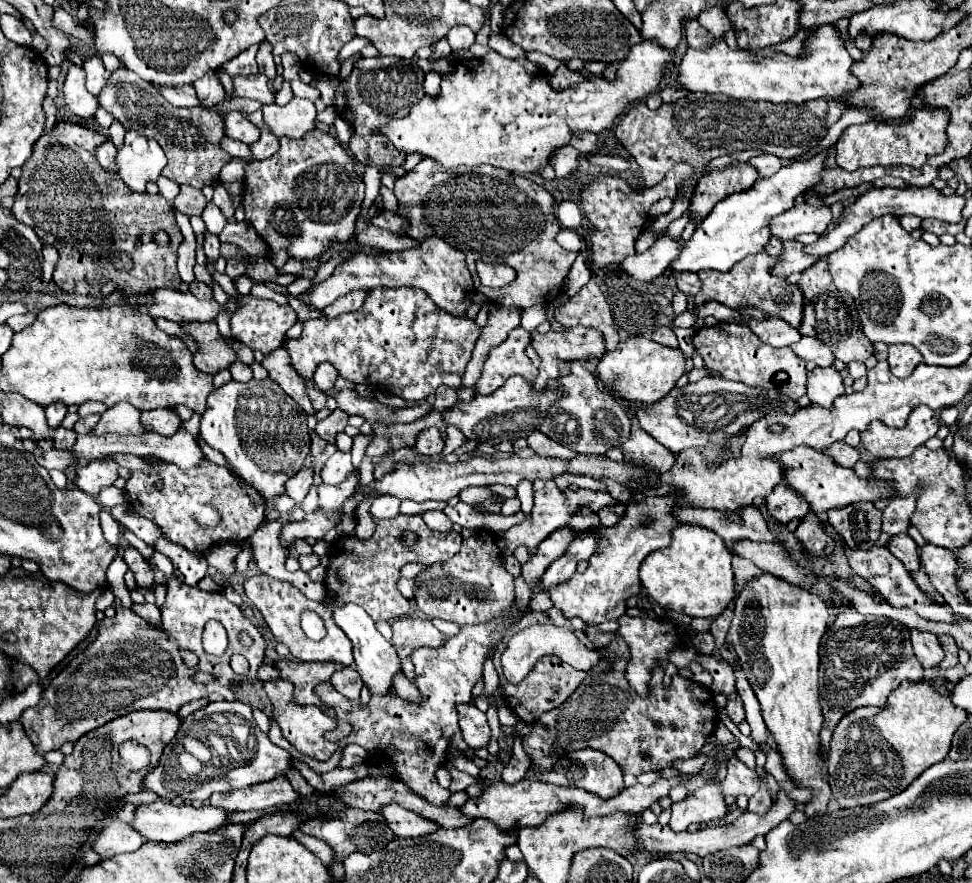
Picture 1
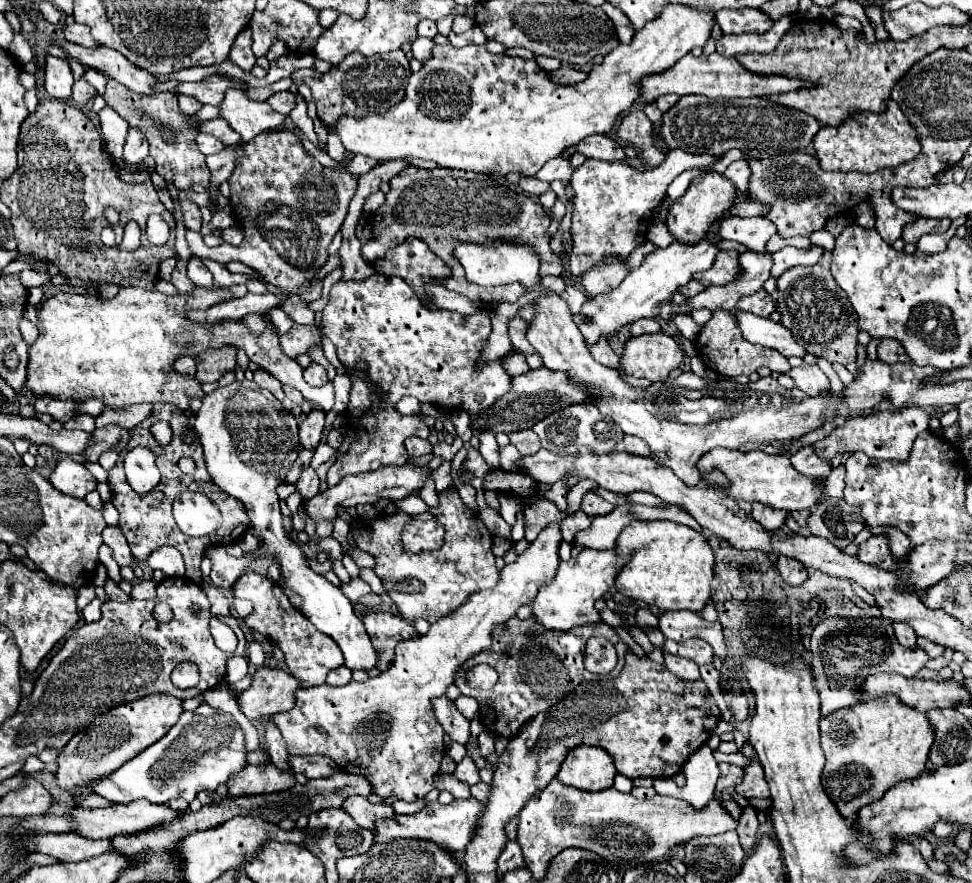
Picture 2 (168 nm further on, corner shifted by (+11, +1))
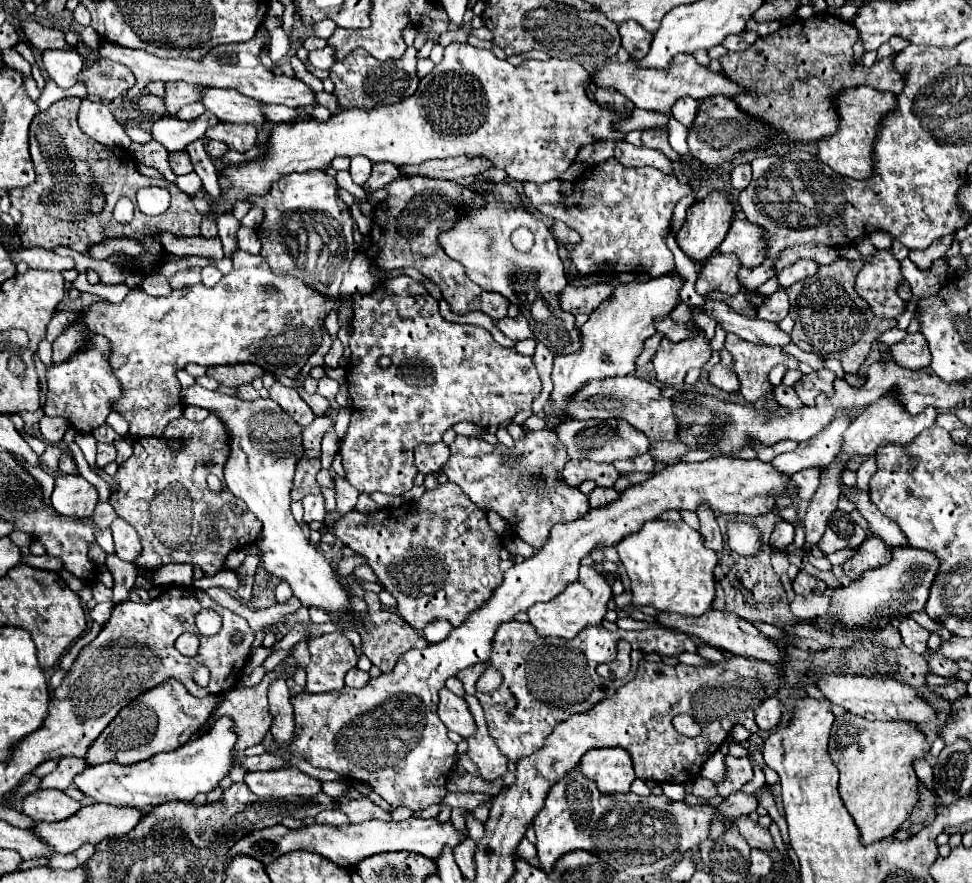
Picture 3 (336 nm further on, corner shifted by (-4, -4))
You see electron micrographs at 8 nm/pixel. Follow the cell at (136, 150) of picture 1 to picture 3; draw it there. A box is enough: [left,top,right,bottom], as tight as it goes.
[150,111,218,153]

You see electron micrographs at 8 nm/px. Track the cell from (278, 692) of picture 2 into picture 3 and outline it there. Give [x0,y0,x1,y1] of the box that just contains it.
[216,673,278,751]

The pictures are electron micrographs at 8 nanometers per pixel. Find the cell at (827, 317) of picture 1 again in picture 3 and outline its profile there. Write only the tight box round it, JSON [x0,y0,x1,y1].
[788,259,894,373]

